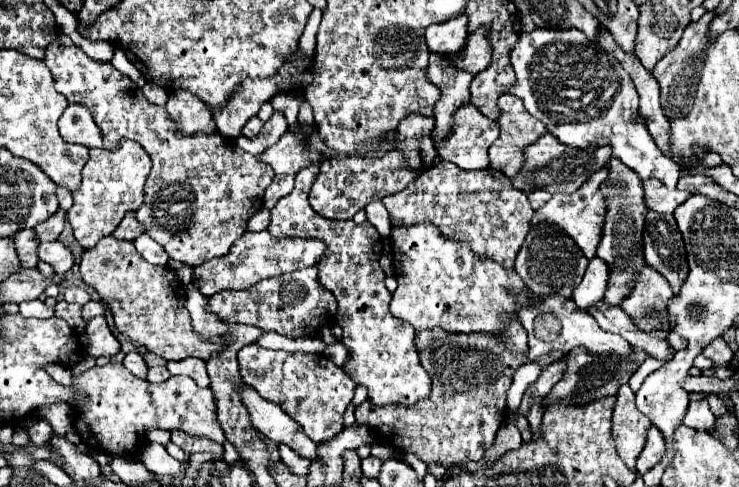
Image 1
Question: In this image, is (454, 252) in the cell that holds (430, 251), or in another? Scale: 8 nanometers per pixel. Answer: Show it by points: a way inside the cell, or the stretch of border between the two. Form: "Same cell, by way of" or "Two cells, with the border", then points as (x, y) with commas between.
Same cell, by way of (442, 252)

